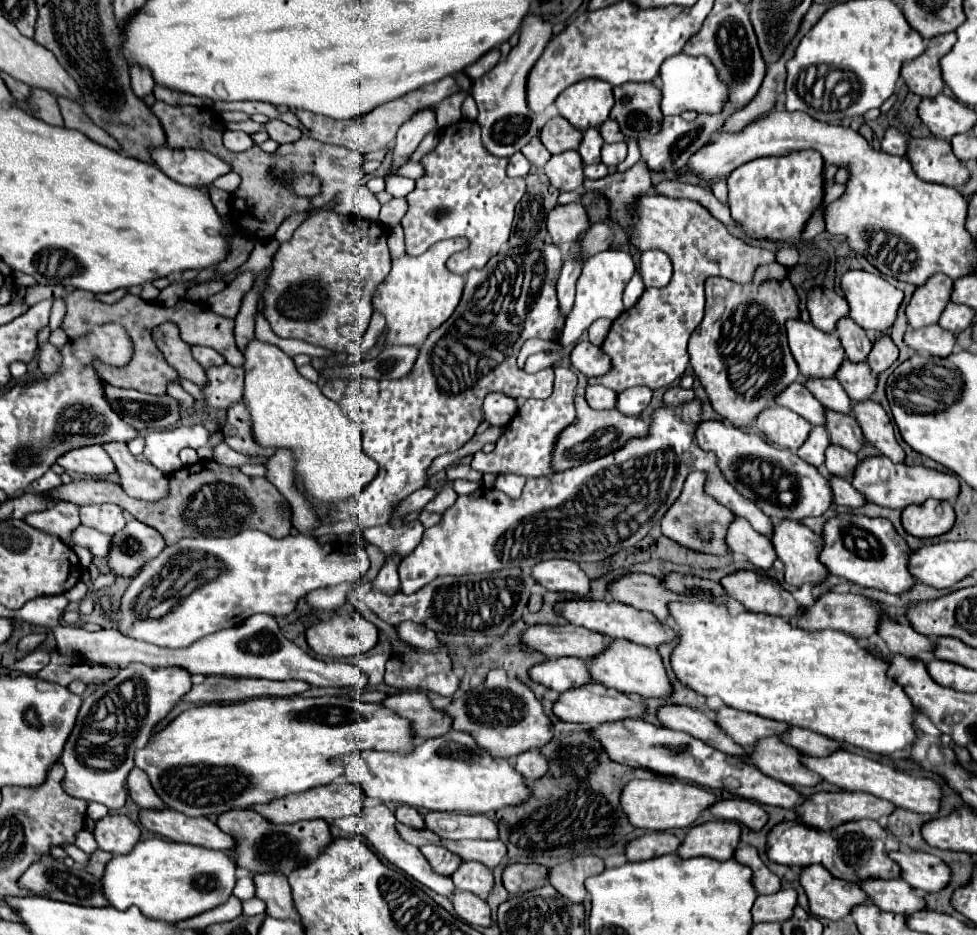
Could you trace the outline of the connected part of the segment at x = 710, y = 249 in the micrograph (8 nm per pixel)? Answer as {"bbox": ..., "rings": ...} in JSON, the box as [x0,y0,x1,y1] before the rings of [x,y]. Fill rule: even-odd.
{"bbox":[589,194,775,392],"rings":[[[645,194],[635,208],[637,224],[631,244],[637,250],[659,248],[667,252],[673,262],[673,278],[667,286],[655,288],[653,292],[647,288],[639,302],[613,322],[601,346],[601,350],[611,356],[613,370],[601,378],[589,378],[589,384],[603,384],[615,392],[623,392],[631,386],[657,390],[677,382],[689,366],[689,336],[703,320],[705,280],[709,276],[723,276],[737,284],[747,284],[759,266],[775,262],[773,252],[749,246],[731,236],[727,228],[699,202]]]}

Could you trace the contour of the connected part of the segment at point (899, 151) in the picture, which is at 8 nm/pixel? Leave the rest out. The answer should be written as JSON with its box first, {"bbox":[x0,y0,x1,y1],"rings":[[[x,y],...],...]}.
{"bbox":[881,128,911,156],"rings":[[[889,128],[885,132],[883,142],[881,142],[881,150],[887,154],[893,154],[893,156],[905,156],[909,140],[911,140],[911,136],[907,132],[899,132],[897,128]]]}

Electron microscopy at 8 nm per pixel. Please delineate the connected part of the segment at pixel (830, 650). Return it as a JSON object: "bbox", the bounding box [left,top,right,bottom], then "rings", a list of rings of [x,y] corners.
{"bbox":[669,600,919,754],"rings":[[[697,600],[697,602],[673,602],[669,604],[669,612],[673,614],[673,620],[679,626],[679,644],[673,650],[673,672],[677,674],[677,678],[687,684],[689,688],[693,688],[695,692],[703,694],[703,696],[719,696],[727,706],[735,708],[735,710],[745,710],[745,712],[753,712],[759,714],[763,718],[771,718],[771,720],[779,720],[779,722],[787,722],[791,726],[799,726],[799,728],[807,728],[813,732],[819,732],[827,738],[833,738],[837,742],[847,742],[853,746],[859,746],[863,750],[869,750],[873,754],[893,754],[897,750],[905,750],[909,746],[913,746],[915,738],[917,738],[917,728],[915,728],[915,718],[919,714],[919,710],[911,704],[909,696],[901,690],[901,686],[887,676],[889,670],[889,662],[887,658],[879,658],[873,652],[869,652],[855,636],[847,634],[847,632],[837,632],[837,630],[821,630],[821,632],[809,632],[803,628],[797,628],[793,622],[779,618],[779,616],[769,616],[769,614],[755,614],[755,612],[741,612],[741,614],[731,614],[723,604],[713,604],[713,602],[705,602],[705,600]]]}

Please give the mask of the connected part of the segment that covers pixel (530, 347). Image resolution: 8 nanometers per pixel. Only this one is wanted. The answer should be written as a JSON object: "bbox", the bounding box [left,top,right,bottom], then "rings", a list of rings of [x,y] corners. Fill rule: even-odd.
{"bbox":[517,338,553,368],"rings":[[[531,338],[527,340],[523,346],[521,346],[521,352],[517,356],[517,366],[523,368],[525,366],[525,360],[531,356],[531,354],[537,354],[537,352],[543,352],[543,350],[551,350],[553,346],[545,340],[539,340],[539,338]]]}

